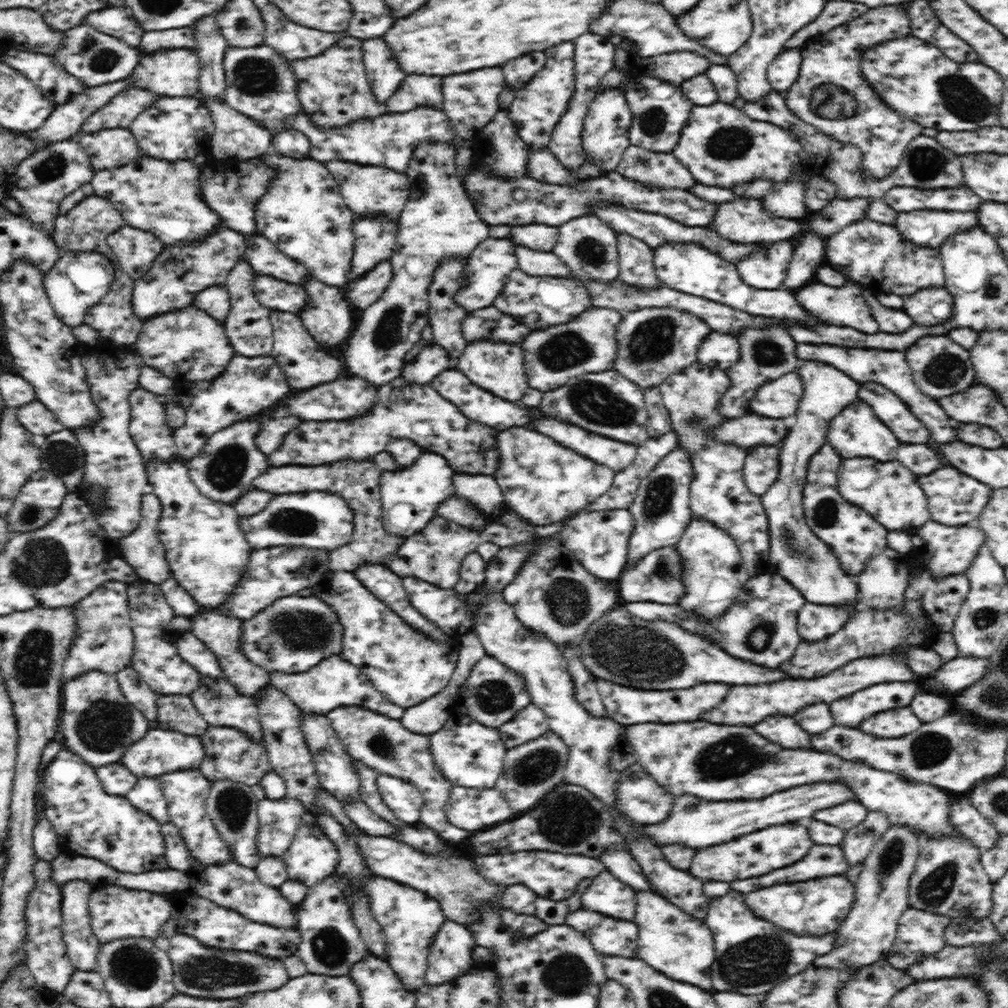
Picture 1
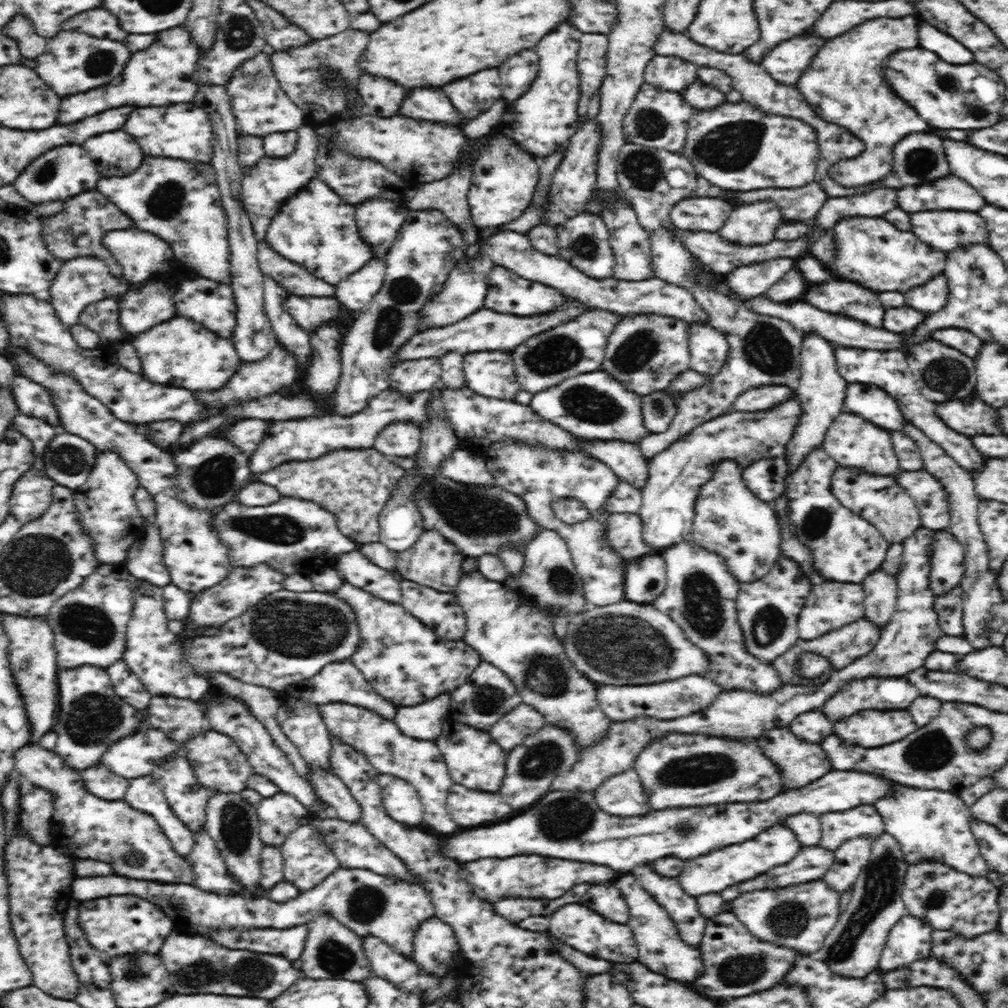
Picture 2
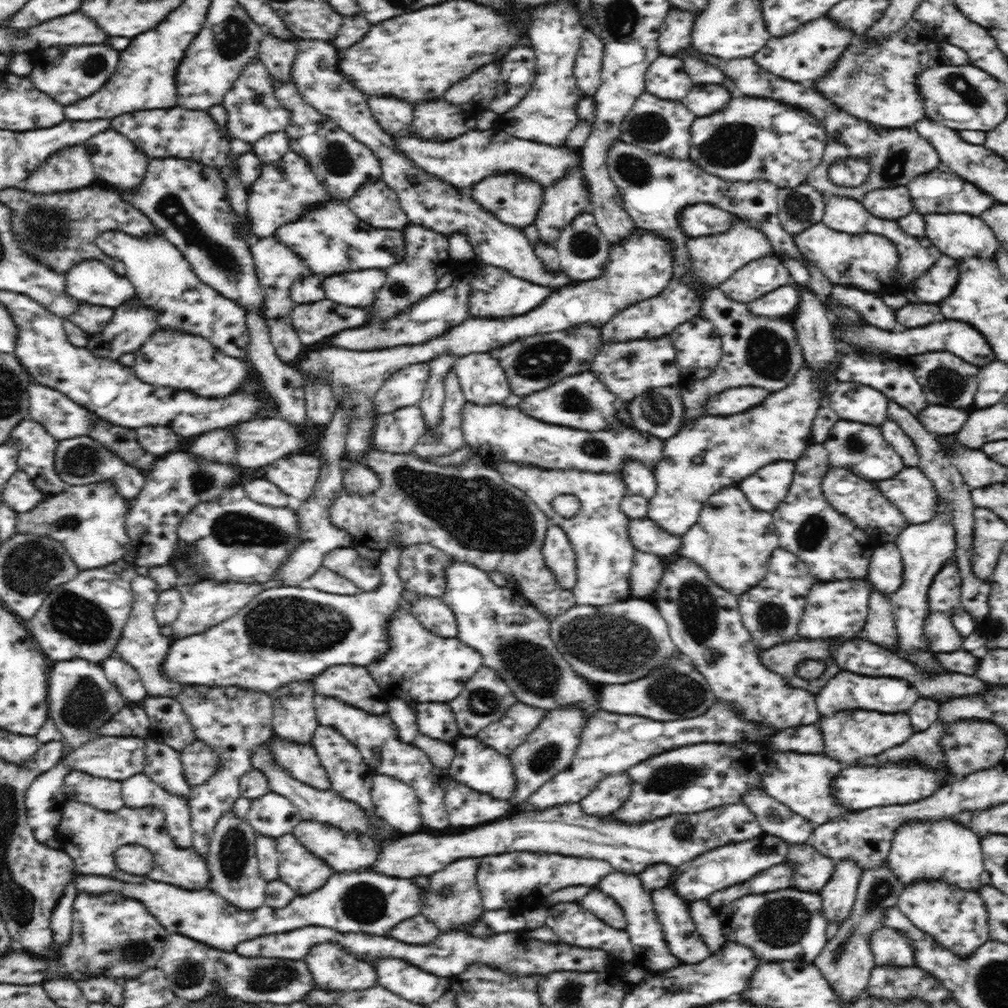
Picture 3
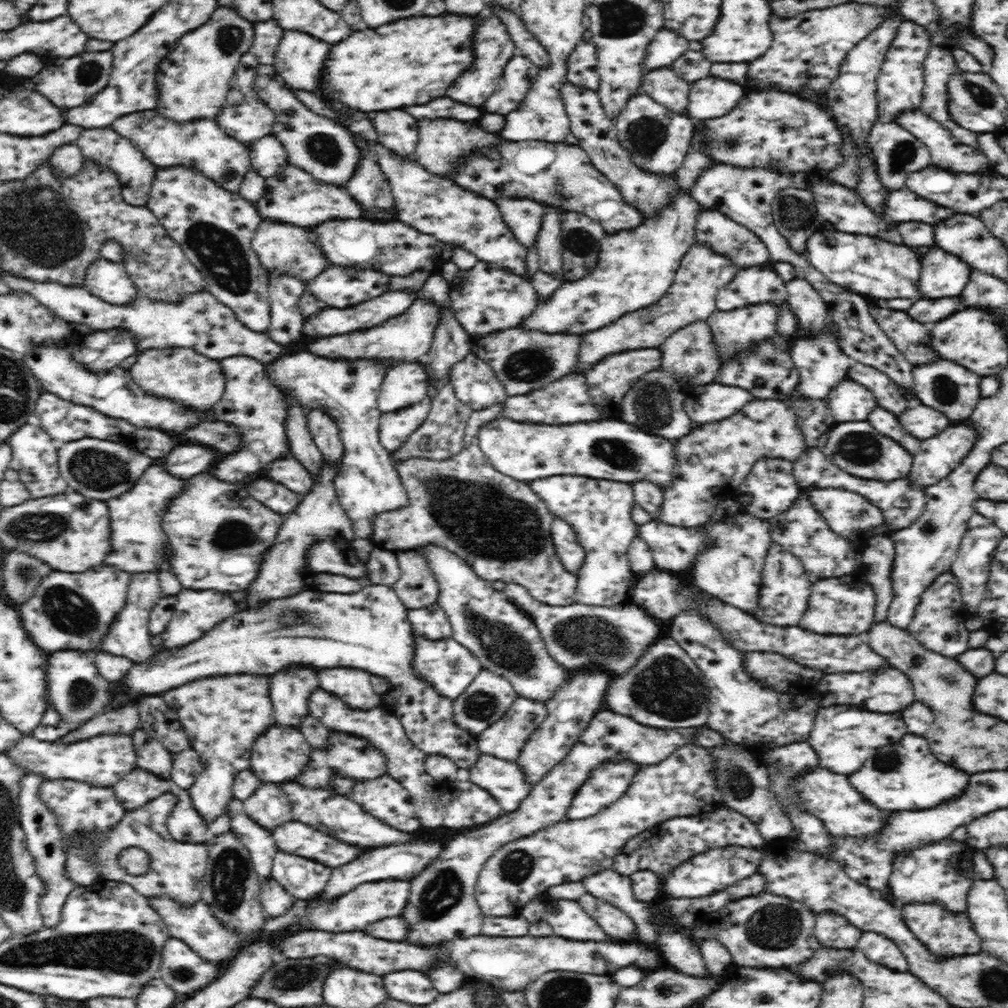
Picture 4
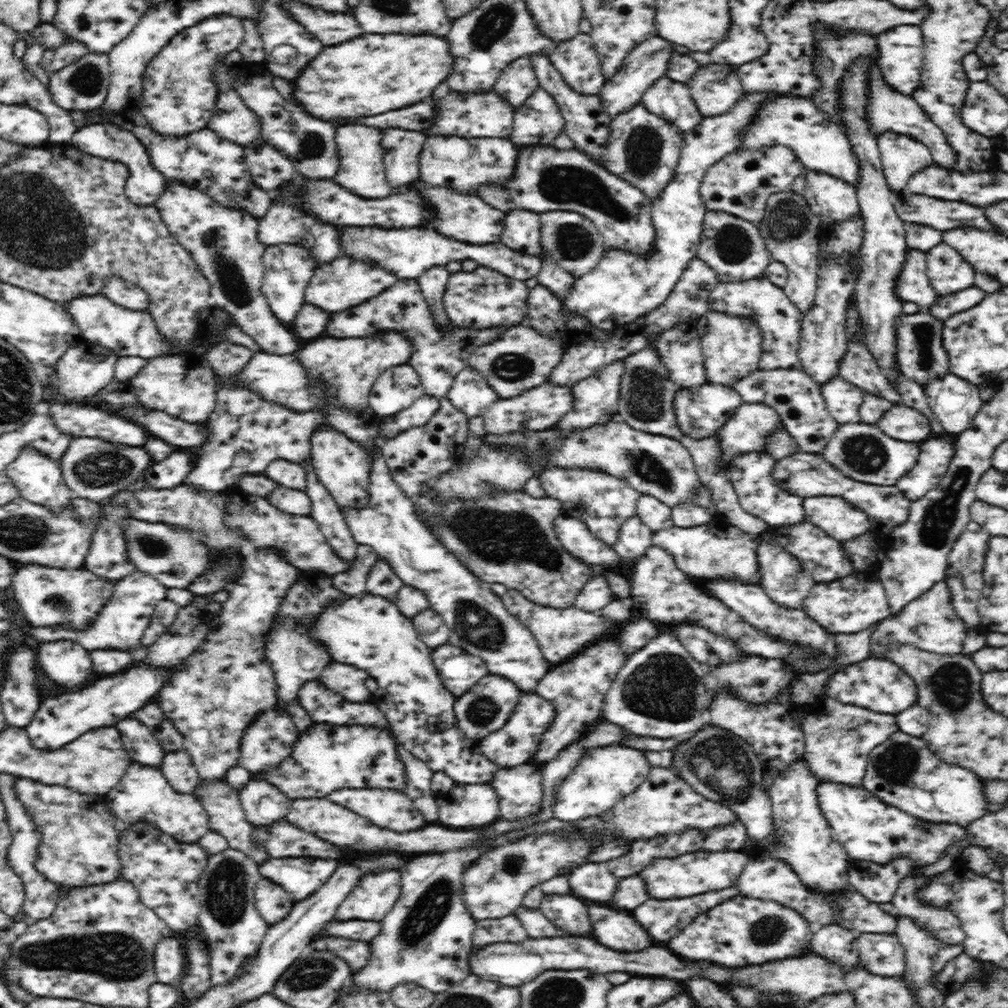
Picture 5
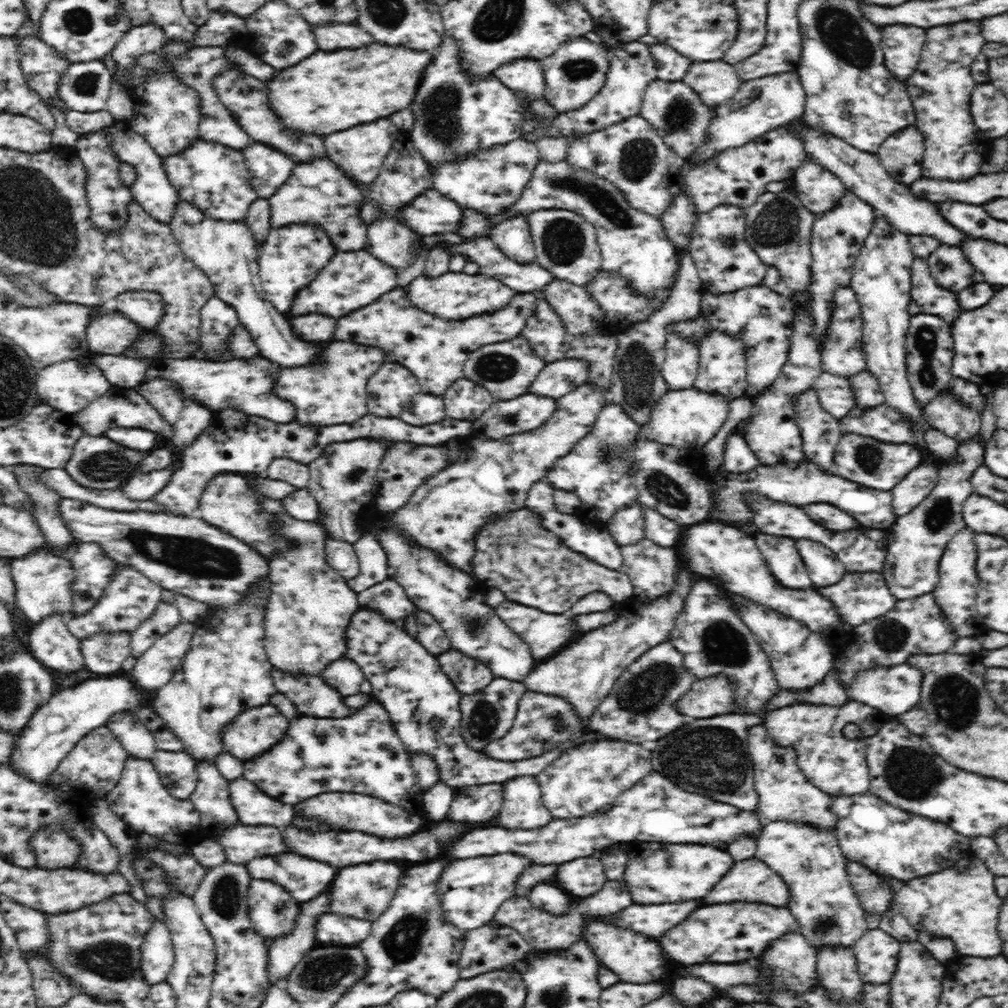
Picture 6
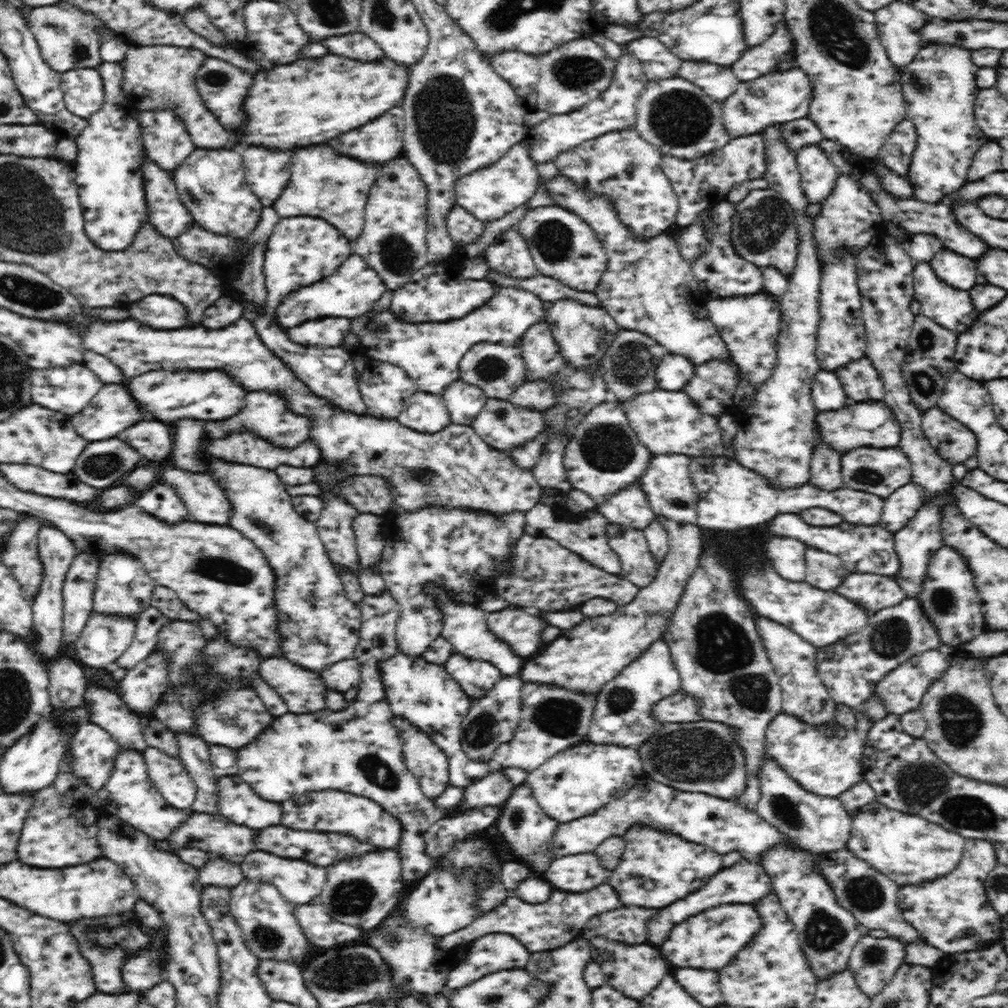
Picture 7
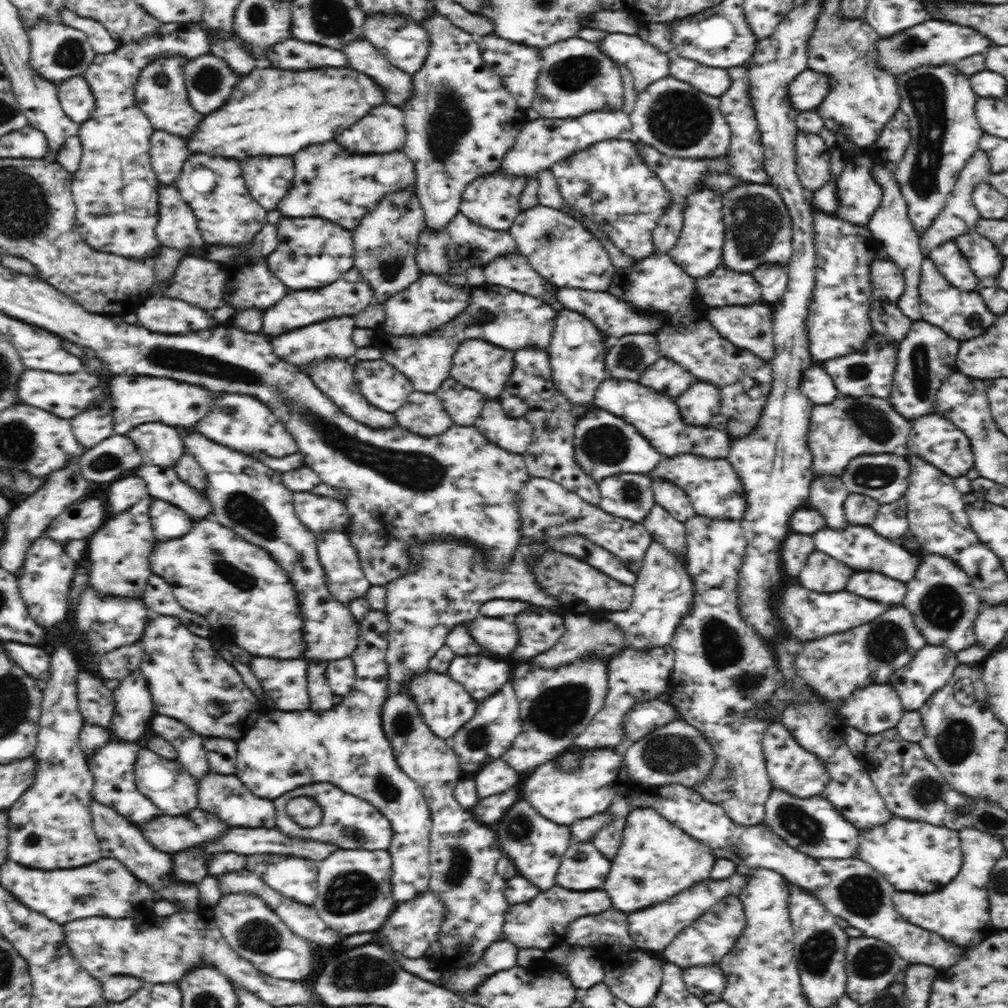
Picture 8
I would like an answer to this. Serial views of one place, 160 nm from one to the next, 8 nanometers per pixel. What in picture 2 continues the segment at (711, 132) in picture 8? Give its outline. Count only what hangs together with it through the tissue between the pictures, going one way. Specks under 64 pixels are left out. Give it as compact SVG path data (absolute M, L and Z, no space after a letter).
M657 55L646 65L644 80L660 90L682 93L698 80L698 69L699 66L682 58Z

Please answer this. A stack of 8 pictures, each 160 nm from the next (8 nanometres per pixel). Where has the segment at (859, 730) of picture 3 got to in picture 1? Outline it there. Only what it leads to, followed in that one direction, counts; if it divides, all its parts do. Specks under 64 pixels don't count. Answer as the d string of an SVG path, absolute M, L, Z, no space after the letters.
M894 708L866 718L866 722L858 726L858 730L876 738L896 739L914 733L921 724L921 720L912 714L910 708Z

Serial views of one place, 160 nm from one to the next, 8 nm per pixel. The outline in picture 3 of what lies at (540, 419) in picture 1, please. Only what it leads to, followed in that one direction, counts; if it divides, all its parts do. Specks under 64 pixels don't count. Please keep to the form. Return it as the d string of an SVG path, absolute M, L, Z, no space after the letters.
M626 458L620 475L626 483L627 496L640 495L650 499L656 494L654 473L645 464Z

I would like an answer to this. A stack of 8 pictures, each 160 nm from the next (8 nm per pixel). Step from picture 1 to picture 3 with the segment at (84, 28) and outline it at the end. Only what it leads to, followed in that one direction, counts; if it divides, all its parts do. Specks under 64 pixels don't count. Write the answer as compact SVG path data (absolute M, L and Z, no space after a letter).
M82 44L80 46L52 46L42 54L36 54L33 71L29 79L34 86L60 104L74 104L94 92L98 92L114 74L120 52L104 44Z

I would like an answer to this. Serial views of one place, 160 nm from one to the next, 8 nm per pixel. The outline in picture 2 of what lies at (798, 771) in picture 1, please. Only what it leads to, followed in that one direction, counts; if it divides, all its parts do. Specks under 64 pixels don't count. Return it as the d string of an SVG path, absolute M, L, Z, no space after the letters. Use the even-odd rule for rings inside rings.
M673 733L659 737L636 758L634 771L640 777L652 811L670 808L765 802L781 793L782 775L770 758L764 757L758 739L728 739L704 734ZM892 784L892 794L874 805L884 819L884 830L898 841L904 860L910 864L935 860L946 864L958 873L972 877L987 877L989 867L980 854L978 841L970 829L973 820L971 808L966 806L958 793L943 790L926 790Z

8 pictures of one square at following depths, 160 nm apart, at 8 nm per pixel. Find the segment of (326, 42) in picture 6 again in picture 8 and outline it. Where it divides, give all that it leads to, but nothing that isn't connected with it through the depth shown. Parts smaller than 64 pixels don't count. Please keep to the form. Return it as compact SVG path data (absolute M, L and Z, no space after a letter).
M364 37L360 38L362 40L354 40L344 46L350 66L370 76L384 90L386 104L398 108L404 106L404 102L408 102L408 98L412 96L412 75L386 62L386 58L370 41L366 42Z

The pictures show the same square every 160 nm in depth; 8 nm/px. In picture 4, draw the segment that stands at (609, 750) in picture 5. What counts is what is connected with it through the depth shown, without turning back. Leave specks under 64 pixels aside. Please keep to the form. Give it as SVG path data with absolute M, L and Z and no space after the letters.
M602 762L590 772L590 778L577 790L566 816L570 820L582 820L602 813L618 802L639 772L641 766L632 762Z

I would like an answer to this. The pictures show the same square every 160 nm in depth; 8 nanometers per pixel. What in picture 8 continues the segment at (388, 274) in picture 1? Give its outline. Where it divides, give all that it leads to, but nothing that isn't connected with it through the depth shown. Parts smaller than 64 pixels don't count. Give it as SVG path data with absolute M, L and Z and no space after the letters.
M353 267L337 282L329 286L319 287L318 290L290 292L286 298L282 298L282 302L278 302L276 306L272 306L264 312L262 332L268 334L268 336L278 336L284 334L284 332L290 332L294 328L300 328L300 326L314 325L316 322L326 320L326 318L350 317L352 314L362 312L372 302L373 298L372 287L360 275L360 271Z

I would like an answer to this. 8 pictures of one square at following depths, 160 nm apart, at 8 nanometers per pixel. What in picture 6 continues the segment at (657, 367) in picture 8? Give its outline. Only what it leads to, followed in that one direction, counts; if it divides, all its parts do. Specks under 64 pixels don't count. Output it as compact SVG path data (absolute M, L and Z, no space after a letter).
M668 333L662 376L669 390L693 388L699 367L698 344L674 333Z

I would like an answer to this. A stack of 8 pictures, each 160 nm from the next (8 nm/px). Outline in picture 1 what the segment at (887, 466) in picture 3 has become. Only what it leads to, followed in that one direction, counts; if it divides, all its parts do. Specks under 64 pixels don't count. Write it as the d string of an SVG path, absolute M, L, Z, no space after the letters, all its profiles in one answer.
M857 399L832 418L827 432L827 442L844 458L873 458L878 462L897 460L899 438L875 415L870 405Z

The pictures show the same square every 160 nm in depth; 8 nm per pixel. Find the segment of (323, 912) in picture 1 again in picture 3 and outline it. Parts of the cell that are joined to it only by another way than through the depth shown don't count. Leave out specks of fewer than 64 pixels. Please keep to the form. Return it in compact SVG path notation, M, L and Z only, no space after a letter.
M322 942L312 946L312 950L305 956L306 965L312 973L312 979L320 990L330 992L350 992L350 990L366 990L378 985L378 975L374 965L365 960L358 960L337 942Z

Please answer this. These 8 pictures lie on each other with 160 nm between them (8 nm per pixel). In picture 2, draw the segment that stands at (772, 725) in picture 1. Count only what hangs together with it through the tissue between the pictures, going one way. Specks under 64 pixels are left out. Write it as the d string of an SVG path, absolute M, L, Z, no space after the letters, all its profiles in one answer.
M788 726L784 728L774 728L768 730L768 733L762 734L758 738L758 746L762 749L764 757L770 758L770 761L776 765L780 775L782 775L781 792L790 792L790 790L798 790L810 782L818 781L822 776L829 774L833 767L831 766L829 758L824 756L825 751L820 745L810 744L792 734Z

